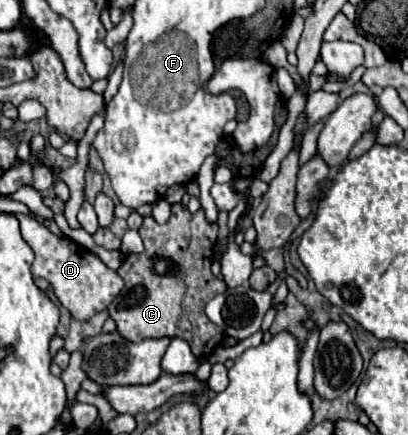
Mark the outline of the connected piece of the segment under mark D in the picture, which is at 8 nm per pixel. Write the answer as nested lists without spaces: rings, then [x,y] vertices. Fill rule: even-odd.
[[[17,214],[17,218],[21,222],[23,240],[35,252],[31,274],[37,278],[45,278],[51,284],[57,300],[71,312],[75,320],[89,320],[93,314],[107,308],[113,302],[113,298],[123,290],[121,276],[115,270],[107,268],[93,252],[89,252],[87,248],[83,248],[67,236],[55,236],[35,218],[23,214]]]

